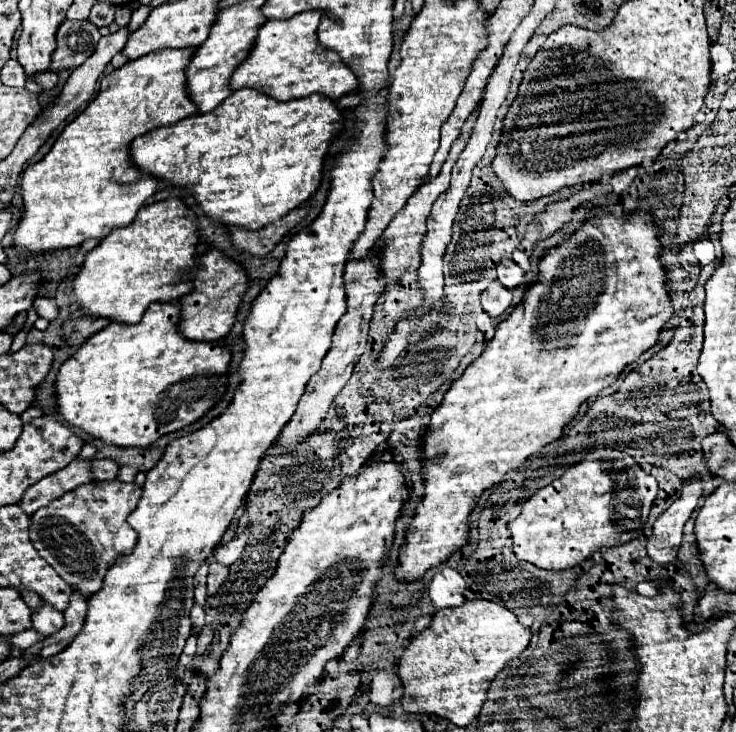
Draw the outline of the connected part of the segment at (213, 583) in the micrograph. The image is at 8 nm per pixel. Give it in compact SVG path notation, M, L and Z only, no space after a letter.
M210 561L210 573L208 573L208 595L214 595L220 585L226 581L228 577L228 567L224 567L222 563L212 563Z

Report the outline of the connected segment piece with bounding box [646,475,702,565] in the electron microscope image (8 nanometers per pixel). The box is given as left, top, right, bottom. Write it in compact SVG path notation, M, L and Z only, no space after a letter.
M694 475L682 481L682 495L654 523L654 533L648 541L648 555L664 565L676 559L682 543L682 529L702 497L702 477Z

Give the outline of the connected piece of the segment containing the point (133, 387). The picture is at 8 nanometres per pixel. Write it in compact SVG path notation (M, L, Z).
M152 303L152 307L148 307L148 311L144 313L144 319L136 325L122 325L122 323L110 323L108 327L104 327L102 331L98 331L96 335L92 335L86 343L80 345L80 349L66 359L56 375L56 383L54 383L54 401L56 401L56 411L58 415L76 429L86 431L88 435L92 435L94 439L104 441L106 445L116 445L116 447L146 447L150 443L154 443L156 439L160 439L166 433L178 431L190 423L194 423L196 419L200 419L224 393L226 389L226 371L228 371L228 363L230 363L230 351L220 347L218 343L194 343L184 339L178 331L176 331L176 323L172 319L172 315L180 315L180 307L178 303Z

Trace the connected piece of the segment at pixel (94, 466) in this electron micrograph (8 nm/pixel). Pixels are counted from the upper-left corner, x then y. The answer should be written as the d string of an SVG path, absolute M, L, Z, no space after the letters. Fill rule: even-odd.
M92 459L90 473L94 481L112 481L118 475L118 465L112 459Z

